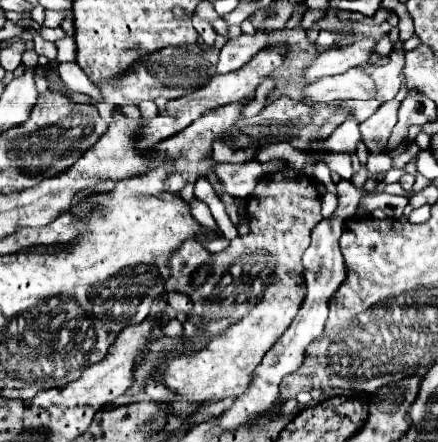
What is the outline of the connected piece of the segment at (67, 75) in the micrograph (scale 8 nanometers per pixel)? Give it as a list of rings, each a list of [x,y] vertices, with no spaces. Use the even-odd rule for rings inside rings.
[[[75,61],[73,63],[61,63],[59,65],[59,77],[61,77],[61,81],[63,81],[67,91],[85,93],[89,97],[95,97],[97,103],[101,103],[99,89],[87,79],[87,75],[83,75],[83,69]]]

